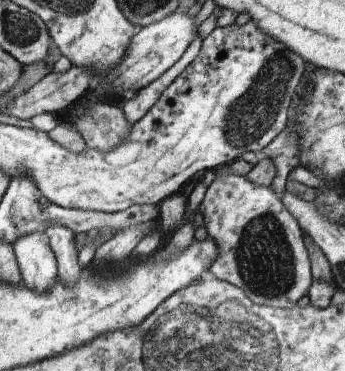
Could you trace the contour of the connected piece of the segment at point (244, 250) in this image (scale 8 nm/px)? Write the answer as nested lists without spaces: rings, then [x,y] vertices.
[[[232,173],[221,175],[219,178],[215,177],[210,183],[196,211],[201,211],[203,214],[208,237],[213,239],[218,247],[217,257],[209,267],[209,275],[217,276],[219,279],[240,287],[251,303],[262,306],[290,308],[301,297],[308,295],[313,279],[303,231],[297,219],[287,211],[274,191],[253,185],[245,176],[235,176]]]

